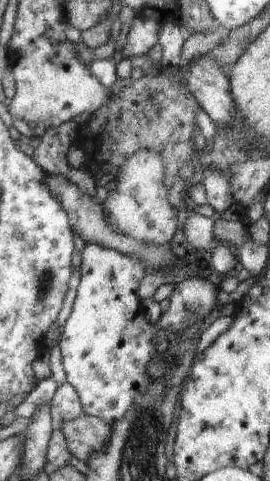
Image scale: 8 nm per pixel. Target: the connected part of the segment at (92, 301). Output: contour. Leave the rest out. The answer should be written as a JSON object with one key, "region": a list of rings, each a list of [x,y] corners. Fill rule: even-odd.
{"region":[[[85,243],[80,251],[81,269],[80,285],[76,290],[76,299],[70,317],[68,317],[58,345],[62,352],[62,366],[66,373],[66,382],[74,387],[78,399],[82,403],[82,411],[87,415],[98,417],[105,423],[113,425],[118,419],[123,419],[129,413],[130,407],[137,405],[138,393],[146,393],[150,389],[150,377],[146,373],[146,366],[156,353],[162,353],[165,345],[165,331],[182,331],[190,317],[204,317],[214,309],[216,297],[219,293],[217,281],[214,277],[205,276],[185,279],[176,284],[170,295],[170,307],[164,311],[156,323],[150,323],[144,315],[144,306],[136,295],[140,280],[146,275],[146,267],[134,255],[124,255],[116,249],[100,247],[98,243]]]}

